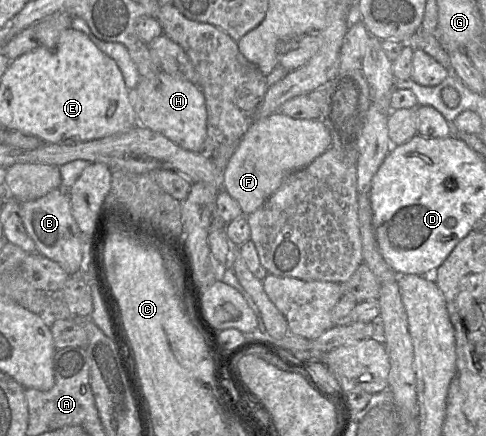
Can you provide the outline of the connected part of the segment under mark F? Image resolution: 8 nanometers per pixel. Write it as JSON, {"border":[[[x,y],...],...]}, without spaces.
{"border":[[[281,112],[254,120],[241,138],[224,170],[223,190],[226,190],[240,205],[244,215],[259,209],[292,173],[307,167],[331,147],[330,132],[321,119],[294,119]]]}

